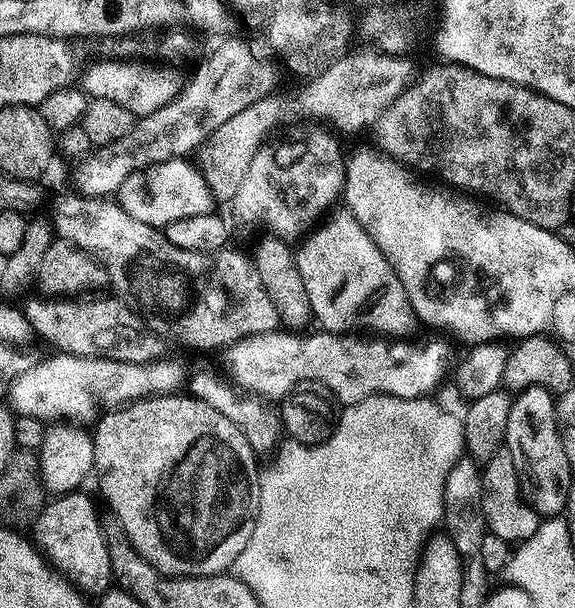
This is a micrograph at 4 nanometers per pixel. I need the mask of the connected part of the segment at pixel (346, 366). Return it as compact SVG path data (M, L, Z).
M275 330L272 332L265 332L264 335L260 335L260 336L250 336L246 340L238 340L237 343L229 345L228 348L228 353L230 352L230 372L228 371L229 377L233 380L233 383L235 385L238 385L241 389L253 392L255 395L261 396L270 402L281 401L282 397L287 396L287 394L292 391L292 389L298 387L298 385L300 384L305 384L306 381L308 380L311 380L312 382L316 382L317 384L322 384L324 387L326 387L327 390L330 392L331 396L334 397L335 401L337 401L339 405L345 406L348 404L355 404L356 402L360 402L361 400L363 400L364 398L368 398L369 396L395 396L396 398L408 398L409 400L420 400L429 397L431 393L433 393L430 391L432 391L433 388L436 387L437 384L440 383L441 380L445 378L445 376L447 379L448 373L451 371L452 368L452 360L450 364L450 348L442 340L422 340L419 342L419 344L413 344L413 342L410 340L404 340L406 338L374 338L378 340L369 340L369 338L366 337L369 335L366 334L339 334L337 332L324 332L321 330L314 330L314 333L312 333L311 336L300 336L300 335L304 335L304 334L299 334L297 331L294 330Z

